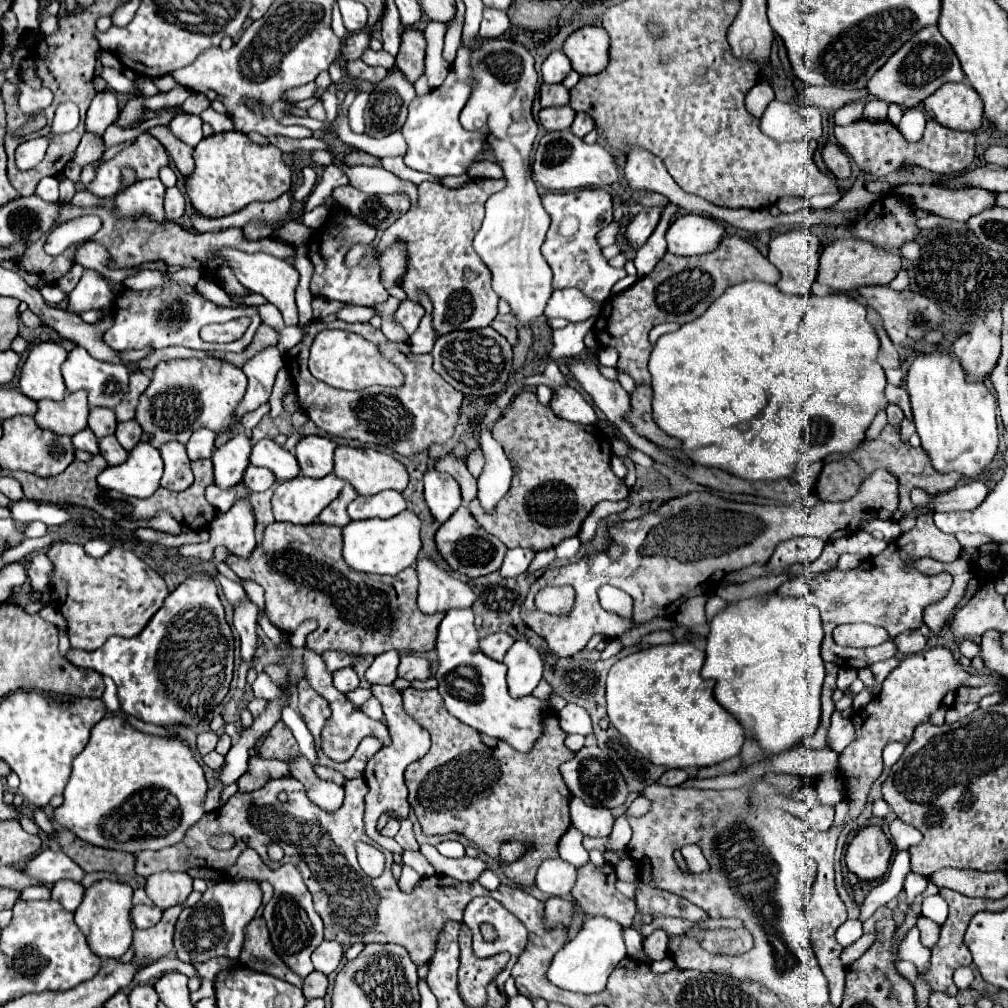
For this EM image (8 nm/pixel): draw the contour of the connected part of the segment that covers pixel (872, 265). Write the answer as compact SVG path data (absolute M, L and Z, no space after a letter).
M845 238L845 240L831 242L821 252L817 282L829 286L835 292L847 292L847 290L853 290L859 286L873 286L873 284L885 286L897 276L899 270L901 270L901 256L899 254L889 254L889 252L879 250L873 244L863 242L863 240Z

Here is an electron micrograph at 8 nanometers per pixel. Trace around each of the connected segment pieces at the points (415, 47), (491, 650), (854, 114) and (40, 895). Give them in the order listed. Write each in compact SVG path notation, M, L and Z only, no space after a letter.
M405 28L401 32L401 46L395 58L395 64L405 74L405 78L413 84L423 74L423 58L425 58L425 34L417 28Z
M497 632L497 634L491 634L491 636L481 640L481 650L487 656L491 656L493 660L503 660L503 656L513 646L513 642L515 642L513 636L505 634L505 632Z
M863 100L845 104L843 108L839 108L839 110L835 112L835 124L837 124L837 126L843 126L843 124L853 124L853 122L857 122L857 120L861 118L863 106L865 106Z
M43 884L27 886L21 890L23 900L47 900L49 896L51 896L51 890L49 890L49 886L43 886Z

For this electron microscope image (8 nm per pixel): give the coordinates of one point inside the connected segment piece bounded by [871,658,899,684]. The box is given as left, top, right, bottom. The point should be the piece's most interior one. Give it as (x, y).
(880, 671)

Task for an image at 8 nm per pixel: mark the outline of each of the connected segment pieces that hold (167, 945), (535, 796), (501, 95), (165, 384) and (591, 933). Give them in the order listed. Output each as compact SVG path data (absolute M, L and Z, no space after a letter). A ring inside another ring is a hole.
M192 891L185 904L167 908L163 912L163 918L153 928L147 928L147 930L135 928L133 930L133 946L131 946L135 952L133 962L139 966L147 966L147 964L153 964L153 962L169 956L169 952L173 950L173 928L175 928L179 912L185 906L193 906L199 898L201 898L201 894Z
M407 688L401 694L403 694L405 712L417 724L425 726L431 734L429 752L421 760L409 764L409 768L405 770L405 784L409 788L409 804L423 828L423 834L427 834L427 836L449 834L449 832L463 834L481 852L485 852L489 858L493 858L501 864L501 874L505 880L509 880L517 886L523 886L523 888L533 886L537 868L541 866L543 860L559 856L557 844L559 844L561 836L567 832L567 828L571 826L571 822L569 822L571 792L569 792L567 784L563 782L559 766L563 762L571 760L575 756L575 752L567 750L563 744L567 734L561 730L557 714L553 710L547 712L547 716L543 720L543 734L537 738L531 752L521 754L521 752L515 752L515 748L509 748L509 744L505 744L503 740L499 740L499 744L495 748L487 748L481 742L477 730L469 728L467 724L461 724L461 720L457 720L455 716L451 716L447 712L437 690ZM505 842L525 842L525 844L529 844L529 848L517 862L501 862L499 848Z
M499 38L483 40L473 48L471 66L477 82L461 112L465 130L479 130L487 136L487 142L503 168L503 176L507 178L507 188L493 194L485 204L487 214L481 230L475 234L473 248L493 274L493 290L511 306L511 312L523 326L543 316L543 308L553 292L551 268L541 256L543 238L549 230L549 214L543 210L529 168L529 154L537 136L537 122L531 108L539 76L533 62L533 56L521 44Z
M189 358L189 360L169 360L157 364L149 388L141 394L135 420L117 424L115 438L129 452L133 446L143 440L153 448L163 446L165 442L177 440L181 444L189 442L189 436L199 428L209 428L213 432L229 430L235 422L235 408L245 394L247 380L241 368L217 360L217 358Z
M587 916L581 930L573 940L569 940L553 958L549 966L549 980L569 992L581 992L581 994L597 994L605 990L607 978L613 972L613 968L627 956L625 944L623 944L623 930L625 926L617 924L611 918L605 916Z

